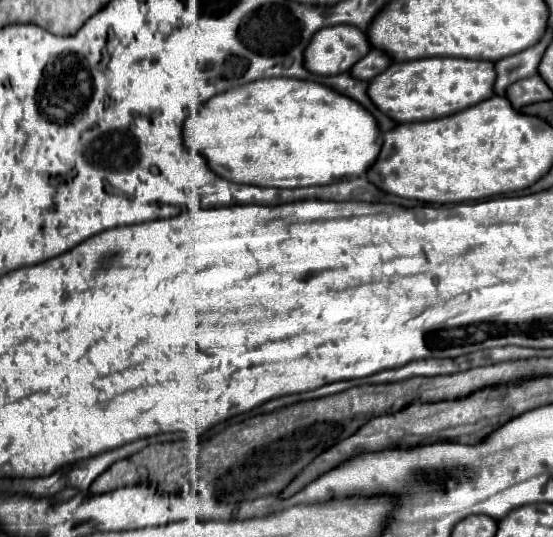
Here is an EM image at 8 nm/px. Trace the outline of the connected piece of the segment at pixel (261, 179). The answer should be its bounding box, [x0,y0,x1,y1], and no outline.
[185,78,379,188]

